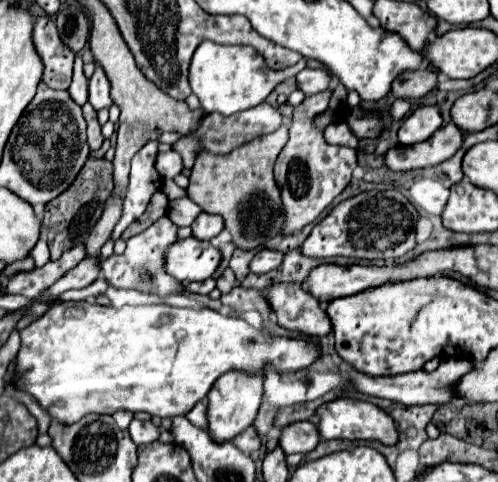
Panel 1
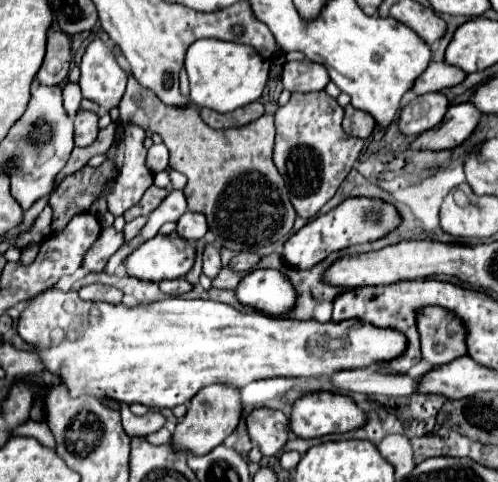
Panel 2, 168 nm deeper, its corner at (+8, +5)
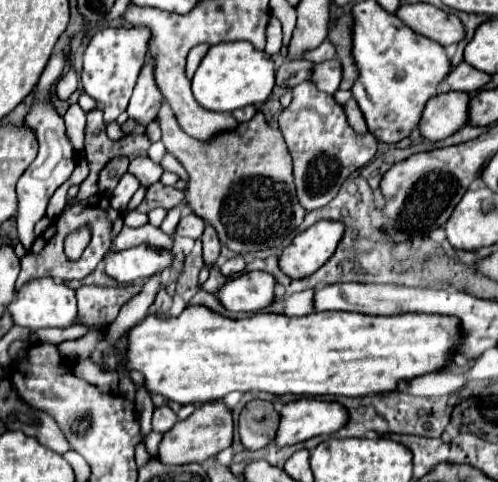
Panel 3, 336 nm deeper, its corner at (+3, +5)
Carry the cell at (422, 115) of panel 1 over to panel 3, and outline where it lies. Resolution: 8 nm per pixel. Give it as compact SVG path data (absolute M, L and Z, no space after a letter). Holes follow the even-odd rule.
M461 91L433 95L419 121L421 135L429 141L441 141L453 135L467 121L467 105L469 95Z

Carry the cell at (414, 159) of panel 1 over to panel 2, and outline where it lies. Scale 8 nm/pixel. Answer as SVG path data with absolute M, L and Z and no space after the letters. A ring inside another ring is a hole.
M458 103L452 105L442 121L442 125L422 133L412 147L432 147L432 149L452 149L462 145L470 137L470 133L480 123L482 113L472 107L472 103Z

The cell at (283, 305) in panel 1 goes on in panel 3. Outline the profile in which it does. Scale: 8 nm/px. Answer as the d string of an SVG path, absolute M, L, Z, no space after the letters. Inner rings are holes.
M247 271L221 287L219 299L233 313L255 313L273 303L275 279L267 271Z

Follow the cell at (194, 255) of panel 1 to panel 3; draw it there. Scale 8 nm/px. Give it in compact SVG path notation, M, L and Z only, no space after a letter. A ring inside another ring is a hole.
M141 245L115 253L109 251L109 255L105 255L105 263L109 277L119 283L133 283L169 269L173 263L173 253Z

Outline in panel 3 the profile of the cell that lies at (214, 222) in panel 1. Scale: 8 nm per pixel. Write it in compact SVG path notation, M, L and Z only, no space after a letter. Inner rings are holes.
M185 215L181 217L179 225L177 225L177 235L181 237L191 237L191 239L199 239L205 231L205 221L197 215Z

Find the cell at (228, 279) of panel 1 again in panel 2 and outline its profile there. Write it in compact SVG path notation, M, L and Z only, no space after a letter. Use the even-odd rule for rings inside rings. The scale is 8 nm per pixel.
M206 243L204 245L204 253L202 253L202 271L204 275L208 275L210 279L214 279L220 271L220 251L214 247L214 243Z

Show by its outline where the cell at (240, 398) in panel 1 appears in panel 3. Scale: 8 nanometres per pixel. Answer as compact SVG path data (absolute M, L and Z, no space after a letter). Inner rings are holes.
M213 401L197 407L187 419L177 421L165 435L159 445L159 459L167 465L183 463L203 463L209 457L215 457L219 451L227 449L233 441L233 411L223 401Z

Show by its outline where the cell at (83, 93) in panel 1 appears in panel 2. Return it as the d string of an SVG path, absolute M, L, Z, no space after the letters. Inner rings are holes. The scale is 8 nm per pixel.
M66 83L64 87L64 109L70 117L76 115L76 111L80 109L80 101L82 101L82 93L80 93L80 85L72 85L72 83Z

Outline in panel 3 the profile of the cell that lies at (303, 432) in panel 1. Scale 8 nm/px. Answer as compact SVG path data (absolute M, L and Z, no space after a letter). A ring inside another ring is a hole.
M249 401L239 415L239 437L245 449L257 451L267 447L277 435L279 419L281 415L271 401Z

